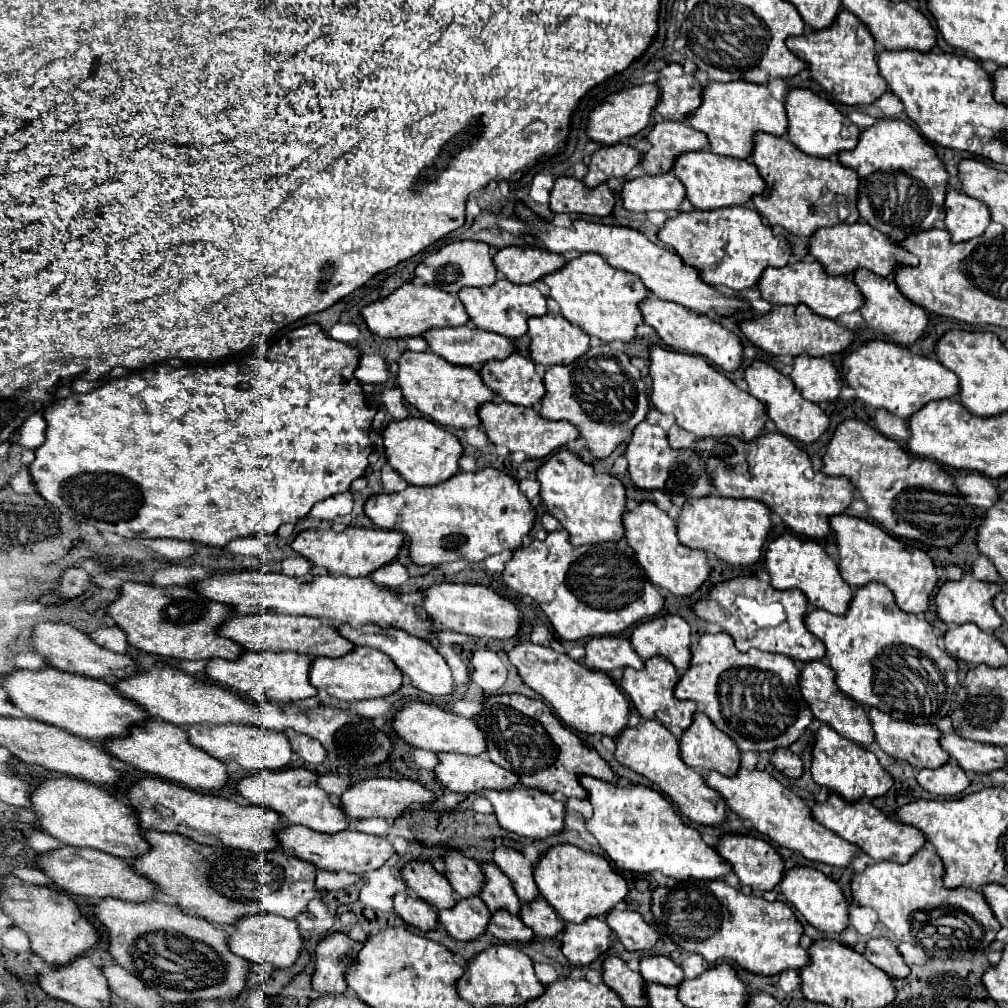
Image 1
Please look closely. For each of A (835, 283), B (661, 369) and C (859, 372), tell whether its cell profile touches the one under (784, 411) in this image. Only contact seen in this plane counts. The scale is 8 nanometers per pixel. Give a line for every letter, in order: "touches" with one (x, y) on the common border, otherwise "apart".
A: apart
B: touches (760, 401)
C: apart

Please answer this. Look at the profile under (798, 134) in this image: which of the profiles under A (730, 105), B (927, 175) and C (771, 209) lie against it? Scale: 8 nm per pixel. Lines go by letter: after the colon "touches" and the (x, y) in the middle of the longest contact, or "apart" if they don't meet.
A: touches (786, 117)
B: touches (852, 148)
C: touches (806, 152)

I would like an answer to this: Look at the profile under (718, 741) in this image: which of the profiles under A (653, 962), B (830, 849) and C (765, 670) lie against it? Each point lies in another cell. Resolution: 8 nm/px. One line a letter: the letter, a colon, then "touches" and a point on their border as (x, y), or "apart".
A: apart
B: touches (721, 773)
C: touches (719, 729)

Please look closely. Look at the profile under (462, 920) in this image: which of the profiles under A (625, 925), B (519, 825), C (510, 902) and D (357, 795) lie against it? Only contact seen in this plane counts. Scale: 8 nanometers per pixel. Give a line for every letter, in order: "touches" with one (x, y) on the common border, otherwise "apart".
A: apart
B: apart
C: touches (484, 903)
D: apart

